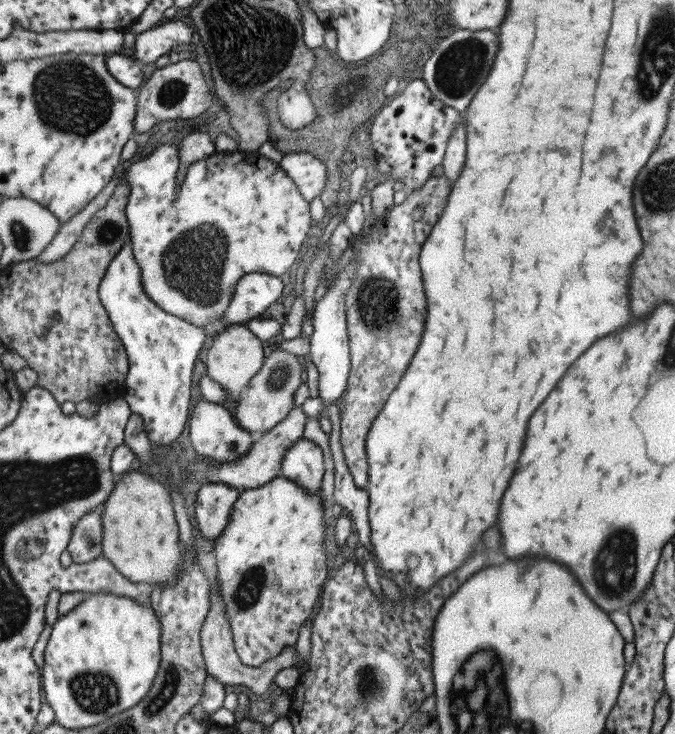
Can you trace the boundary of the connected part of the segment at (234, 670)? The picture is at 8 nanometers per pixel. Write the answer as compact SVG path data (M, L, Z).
M210 585L208 593L208 608L199 631L201 653L205 661L205 674L215 677L217 681L223 683L223 686L230 689L248 688L255 694L263 694L267 687L271 684L273 676L281 669L286 669L295 666L296 662L303 662L295 660L293 647L287 646L277 657L265 661L261 667L256 669L250 666L245 666L234 652L234 642L231 638L231 631L229 631L229 622L227 621L224 605L220 596L218 586Z

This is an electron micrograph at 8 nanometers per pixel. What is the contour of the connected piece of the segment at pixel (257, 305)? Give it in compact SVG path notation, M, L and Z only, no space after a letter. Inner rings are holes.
M257 272L243 274L219 320L230 324L245 324L247 320L261 314L269 304L273 304L281 296L281 290L283 285L277 276Z

